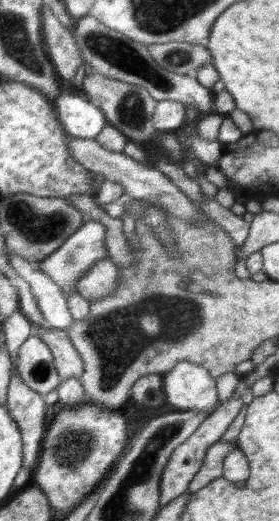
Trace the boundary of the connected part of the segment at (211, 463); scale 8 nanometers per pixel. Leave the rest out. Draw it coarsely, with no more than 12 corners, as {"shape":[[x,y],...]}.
{"shape":[[217,440],[203,456],[199,472],[187,492],[197,492],[224,471],[225,457],[239,448],[234,442]]}

